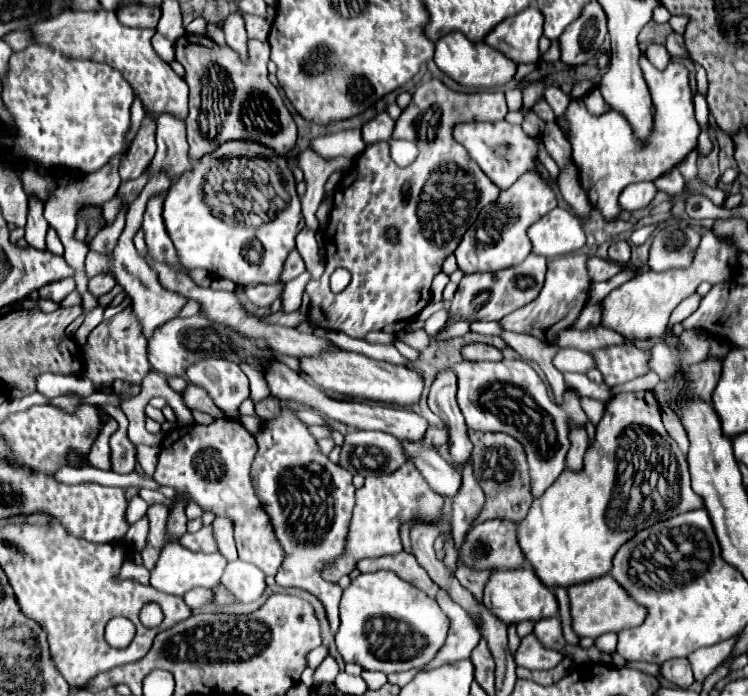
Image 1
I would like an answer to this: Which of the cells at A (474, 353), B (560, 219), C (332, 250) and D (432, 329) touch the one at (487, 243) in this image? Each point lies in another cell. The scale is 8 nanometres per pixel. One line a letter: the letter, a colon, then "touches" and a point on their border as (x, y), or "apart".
A: apart
B: touches (534, 223)
C: touches (476, 219)
D: apart

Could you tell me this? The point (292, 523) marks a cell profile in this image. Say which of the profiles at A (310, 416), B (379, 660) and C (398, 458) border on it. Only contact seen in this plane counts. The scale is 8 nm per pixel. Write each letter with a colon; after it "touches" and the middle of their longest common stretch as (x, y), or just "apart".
A: touches (300, 418)
B: touches (338, 613)
C: touches (346, 469)

